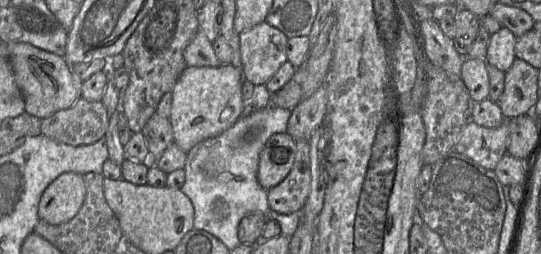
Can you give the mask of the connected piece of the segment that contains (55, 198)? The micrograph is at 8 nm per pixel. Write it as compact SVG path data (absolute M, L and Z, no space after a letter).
M62 173L44 190L39 201L38 217L52 225L65 223L78 213L85 195L83 174Z

